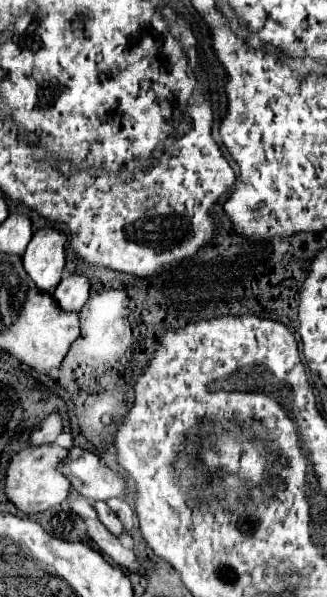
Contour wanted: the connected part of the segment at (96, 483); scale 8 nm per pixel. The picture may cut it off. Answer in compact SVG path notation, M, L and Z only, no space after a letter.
M73 447L65 463L61 463L61 473L83 497L93 501L123 497L127 491L127 483L123 481L123 477L105 467L101 459L87 449Z

